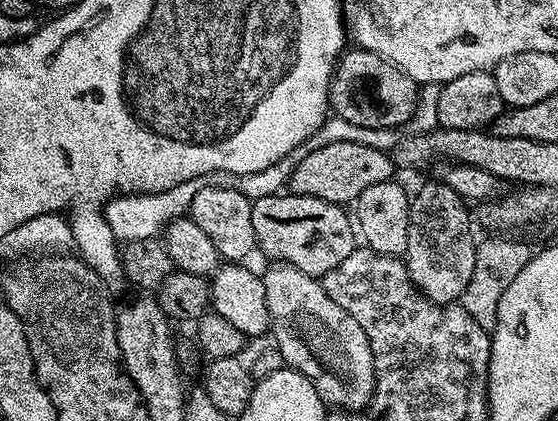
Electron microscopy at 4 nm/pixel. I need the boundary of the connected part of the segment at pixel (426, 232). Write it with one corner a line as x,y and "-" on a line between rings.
441,180
425,183
411,198
405,261
411,282
431,302
454,303
473,274
477,237
471,231
471,214
467,209
465,199

